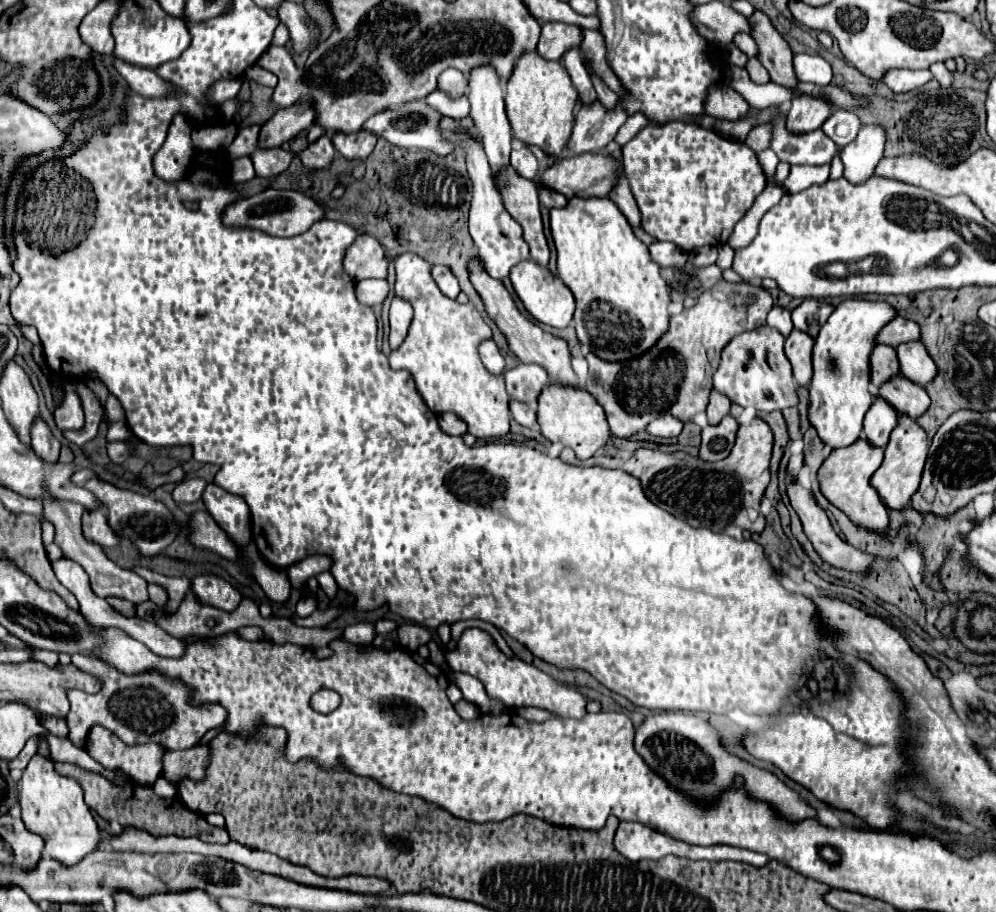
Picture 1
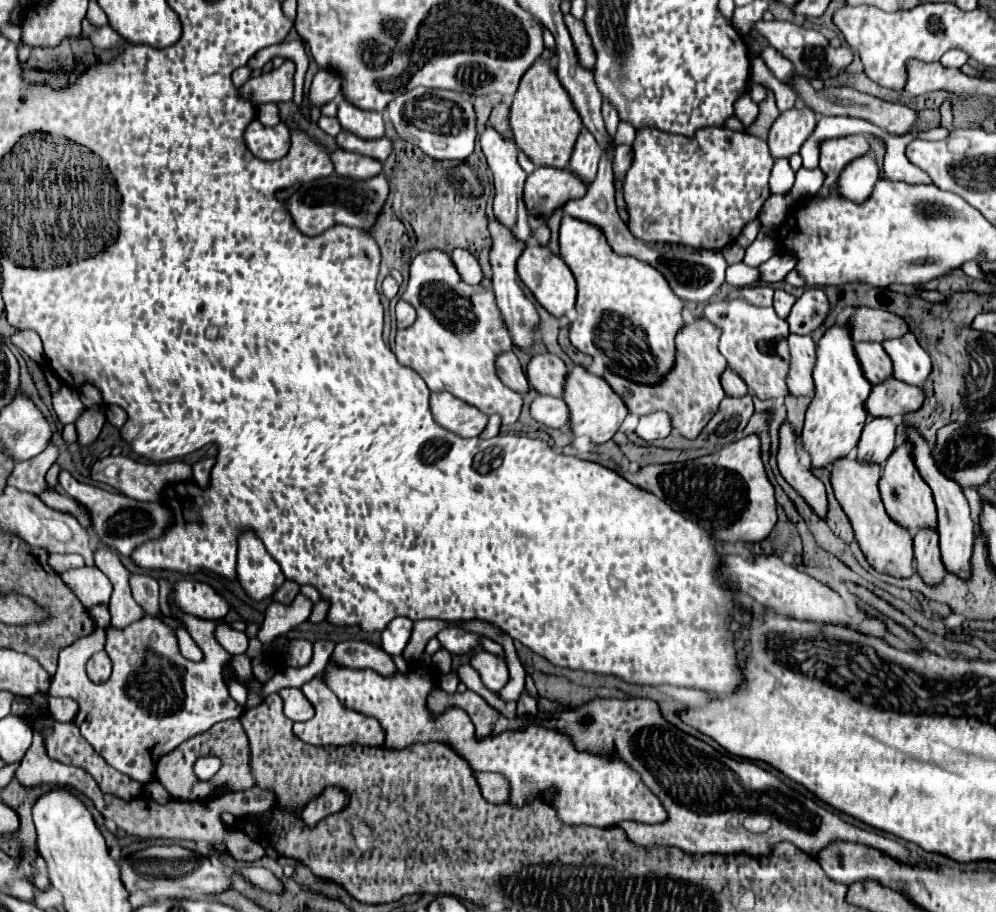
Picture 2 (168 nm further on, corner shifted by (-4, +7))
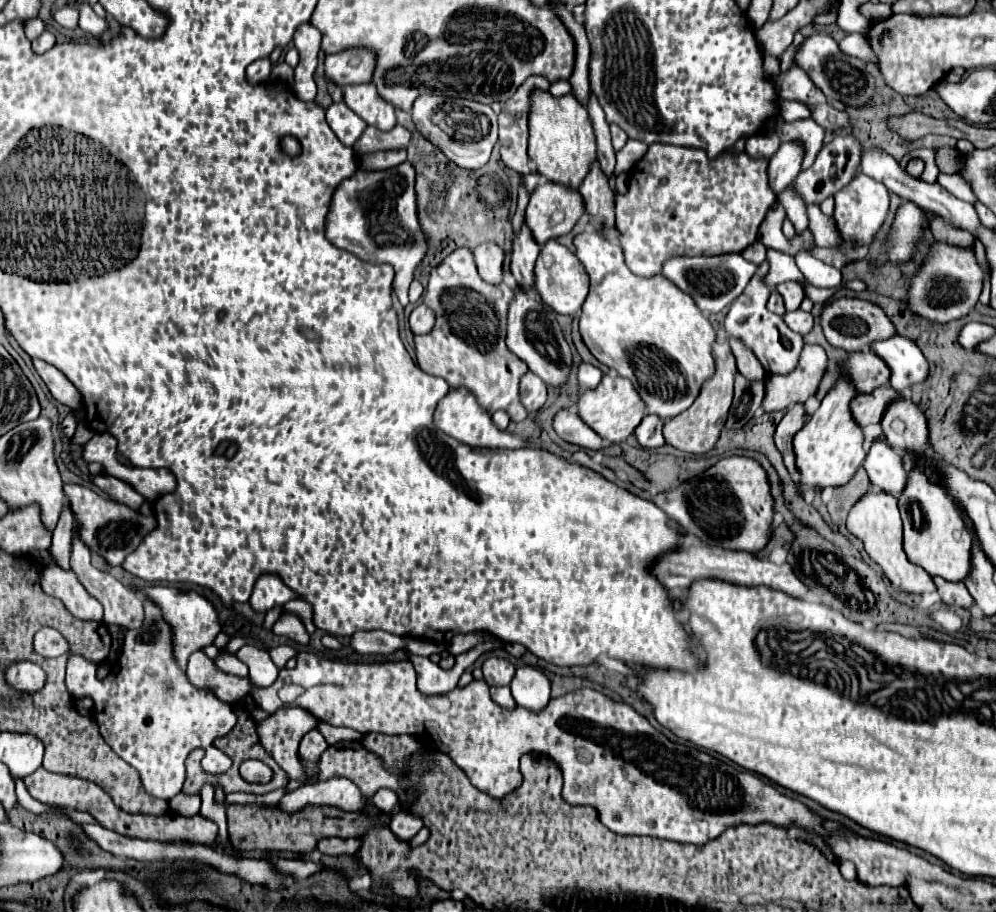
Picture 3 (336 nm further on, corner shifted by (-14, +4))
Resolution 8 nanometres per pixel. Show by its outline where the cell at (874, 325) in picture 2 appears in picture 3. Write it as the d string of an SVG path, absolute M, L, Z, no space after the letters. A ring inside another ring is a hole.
M840 297L826 303L820 313L820 327L830 345L846 351L868 351L872 341L896 335L896 331L890 327L890 319L886 319L886 313L880 307L856 297Z

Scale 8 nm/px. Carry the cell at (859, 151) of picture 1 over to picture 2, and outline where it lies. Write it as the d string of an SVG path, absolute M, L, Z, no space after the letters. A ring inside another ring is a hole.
M866 152L864 156L858 156L852 160L840 174L840 194L848 196L848 200L866 200L868 192L872 192L872 184L880 178L880 168L874 152Z

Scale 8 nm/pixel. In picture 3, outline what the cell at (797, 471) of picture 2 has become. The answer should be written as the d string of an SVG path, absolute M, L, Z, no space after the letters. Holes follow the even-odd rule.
M796 403L792 407L788 407L786 415L782 417L782 421L778 423L776 427L776 447L778 451L782 453L784 457L784 465L786 469L792 473L798 473L796 467L794 467L794 451L792 451L792 439L794 435L804 427L806 423L806 411L804 411L804 405L802 403Z

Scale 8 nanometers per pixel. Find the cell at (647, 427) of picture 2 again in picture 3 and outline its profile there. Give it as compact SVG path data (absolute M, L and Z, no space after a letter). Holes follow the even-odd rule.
M646 415L642 419L642 423L636 427L636 439L642 447L662 447L664 445L664 435L662 435L662 419L658 419L656 415Z

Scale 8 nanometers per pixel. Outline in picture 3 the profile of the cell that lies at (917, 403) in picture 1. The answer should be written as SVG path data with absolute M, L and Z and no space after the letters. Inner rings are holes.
M878 387L878 391L872 393L858 393L850 401L850 413L860 427L880 423L886 403L894 397L900 397L900 393L896 393L892 387Z

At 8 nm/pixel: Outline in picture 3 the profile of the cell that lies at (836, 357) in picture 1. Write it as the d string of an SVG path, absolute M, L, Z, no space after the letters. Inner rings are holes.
M840 377L834 389L822 399L822 405L816 409L816 413L808 419L808 423L802 427L802 431L794 437L794 453L796 453L796 469L800 473L798 485L804 493L808 487L812 489L826 489L826 487L840 487L846 485L856 469L860 467L864 453L864 435L858 423L854 423L850 415L850 399L856 395L854 387L850 387L850 381L846 377Z

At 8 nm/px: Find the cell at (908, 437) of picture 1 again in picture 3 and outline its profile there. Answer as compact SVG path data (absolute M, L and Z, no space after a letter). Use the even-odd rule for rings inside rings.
M912 469L908 473L908 485L898 499L898 507L904 521L904 551L910 563L922 567L932 577L946 581L964 581L972 571L972 533L966 529L964 519L954 501L934 483Z

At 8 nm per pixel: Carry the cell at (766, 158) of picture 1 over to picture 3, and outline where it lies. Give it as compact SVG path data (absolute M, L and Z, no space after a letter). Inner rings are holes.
M788 187L782 195L778 195L778 201L784 205L786 215L796 229L796 235L802 235L808 229L808 213L806 213L804 203L794 195L792 187Z

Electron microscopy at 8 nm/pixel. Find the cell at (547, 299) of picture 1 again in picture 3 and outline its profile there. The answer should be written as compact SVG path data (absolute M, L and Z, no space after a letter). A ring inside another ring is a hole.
M554 239L548 241L540 249L534 271L536 271L536 289L548 307L552 307L556 313L562 313L562 315L572 315L580 311L588 295L588 273L584 265L578 261L578 257L568 247L564 247L562 243Z

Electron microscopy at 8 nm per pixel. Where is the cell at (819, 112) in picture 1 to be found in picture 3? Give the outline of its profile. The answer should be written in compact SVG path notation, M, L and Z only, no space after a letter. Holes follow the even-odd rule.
M782 143L782 147L774 153L774 159L768 161L768 179L770 179L770 189L774 193L782 193L788 189L802 165L802 145L800 143Z

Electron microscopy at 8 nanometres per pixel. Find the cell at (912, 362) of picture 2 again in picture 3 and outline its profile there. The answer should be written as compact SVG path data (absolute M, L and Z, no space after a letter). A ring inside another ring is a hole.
M894 335L892 339L874 341L870 349L888 365L890 369L888 383L898 393L910 395L910 387L926 379L928 363L922 351L918 351L918 345L910 343L910 339Z

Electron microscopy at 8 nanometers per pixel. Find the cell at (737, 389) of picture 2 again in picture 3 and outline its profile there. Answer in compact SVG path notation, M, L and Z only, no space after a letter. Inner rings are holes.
M730 337L730 349L732 349L732 355L736 357L738 371L742 375L746 375L746 379L758 379L758 381L762 381L766 377L766 371L764 371L762 363L752 353L752 349L742 343L742 339Z

